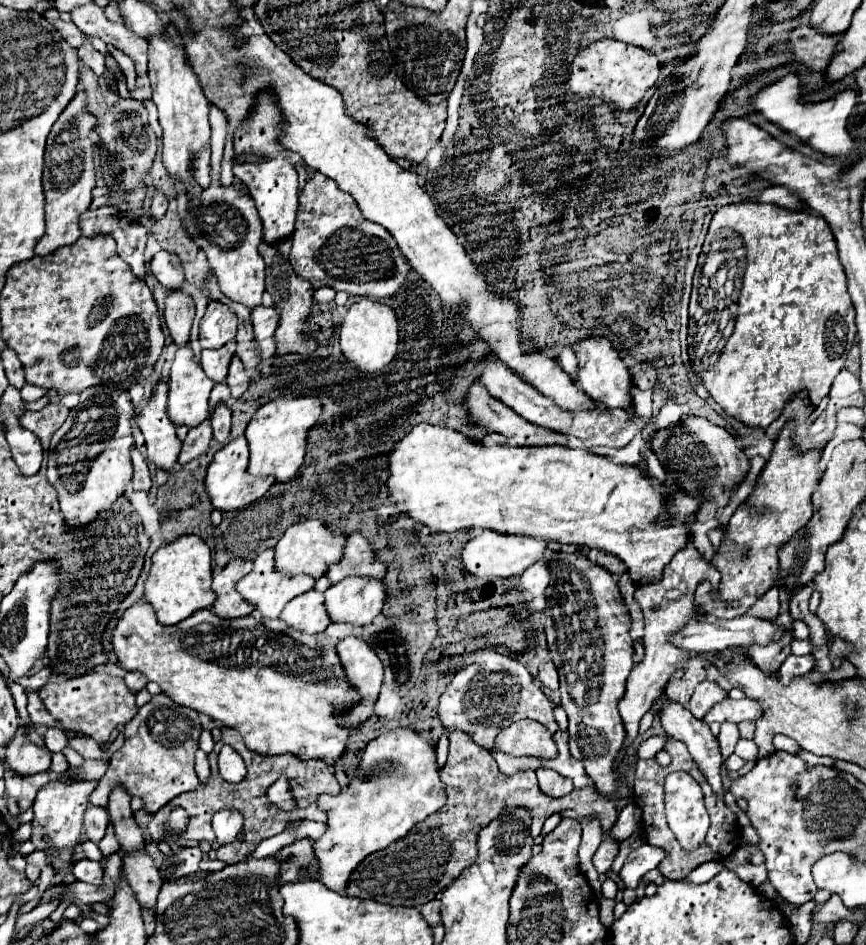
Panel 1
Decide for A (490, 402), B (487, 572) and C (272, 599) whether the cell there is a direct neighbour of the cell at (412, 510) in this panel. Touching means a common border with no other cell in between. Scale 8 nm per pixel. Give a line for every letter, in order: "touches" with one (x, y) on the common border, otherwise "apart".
A: touches (536, 445)
B: touches (516, 533)
C: apart

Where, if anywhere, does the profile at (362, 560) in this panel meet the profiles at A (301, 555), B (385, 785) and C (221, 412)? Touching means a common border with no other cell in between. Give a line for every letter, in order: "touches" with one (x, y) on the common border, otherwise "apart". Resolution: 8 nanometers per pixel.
A: touches (341, 556)
B: apart
C: apart

